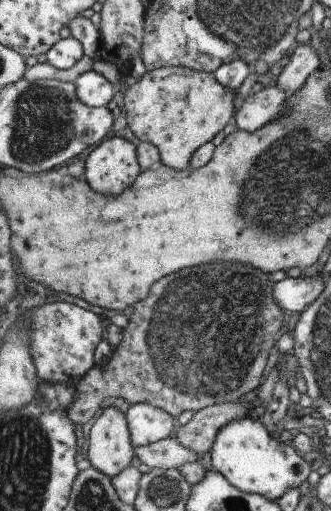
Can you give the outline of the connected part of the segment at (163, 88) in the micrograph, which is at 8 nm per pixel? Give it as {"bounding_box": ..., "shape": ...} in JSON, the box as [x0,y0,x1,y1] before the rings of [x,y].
{"bounding_box":[123,67,235,170],"shape":[[[171,67],[145,73],[131,86],[124,86],[123,106],[127,127],[139,139],[157,148],[165,166],[183,170],[195,150],[223,131],[233,114],[235,91],[215,82],[211,73]]]}

